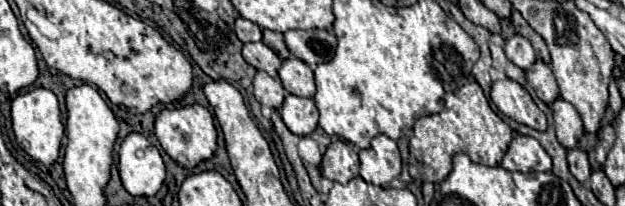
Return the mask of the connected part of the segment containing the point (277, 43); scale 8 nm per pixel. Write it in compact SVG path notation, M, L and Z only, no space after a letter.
M265 30L263 32L263 42L265 46L269 46L281 60L287 60L291 54L285 46L285 40L283 40L283 34L281 32L271 32L271 30Z

